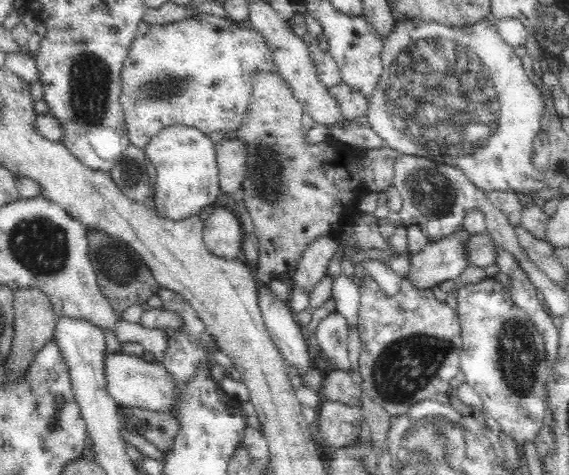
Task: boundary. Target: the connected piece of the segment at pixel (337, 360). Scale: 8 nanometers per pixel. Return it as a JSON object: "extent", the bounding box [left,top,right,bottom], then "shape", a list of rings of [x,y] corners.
{"extent":[314,312,354,372],"shape":[[[340,312],[329,313],[323,320],[320,320],[314,335],[316,335],[316,345],[318,345],[318,356],[323,358],[328,371],[342,370],[347,372],[354,368],[354,364],[349,360],[349,353],[346,347],[347,319]]]}

